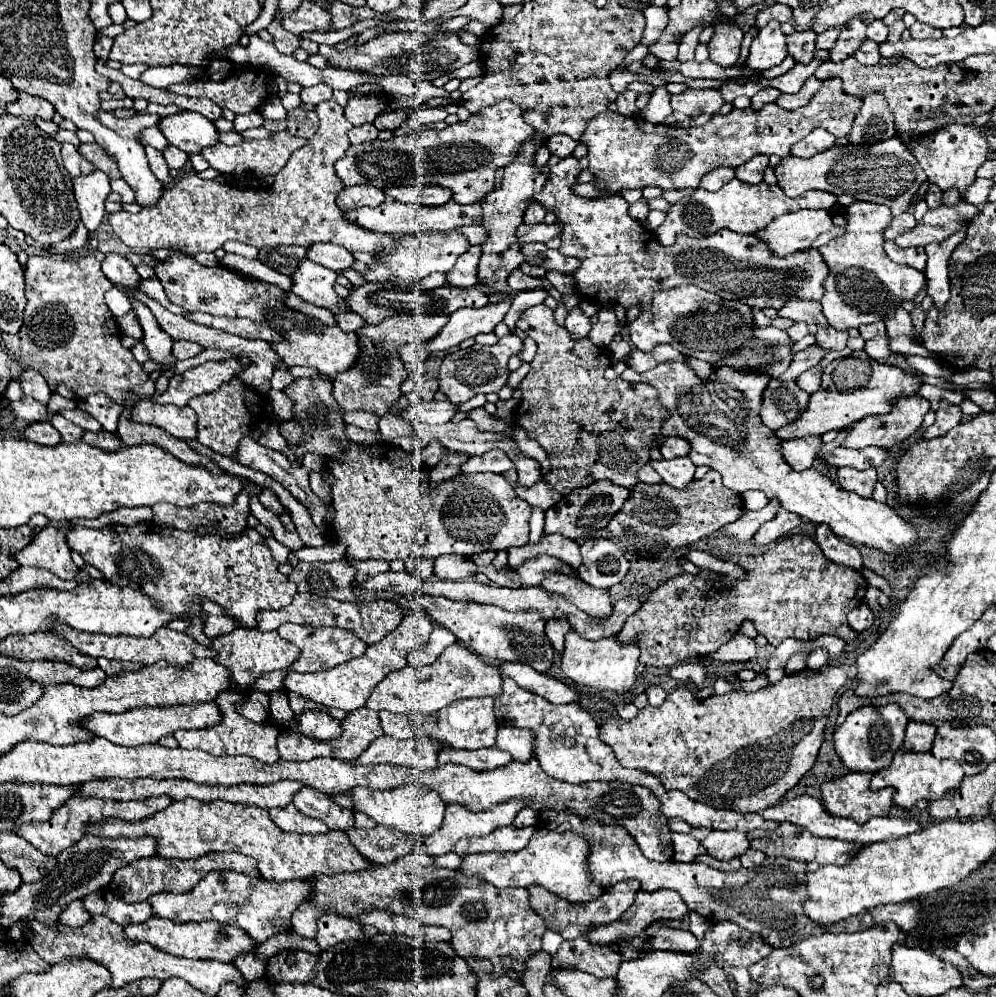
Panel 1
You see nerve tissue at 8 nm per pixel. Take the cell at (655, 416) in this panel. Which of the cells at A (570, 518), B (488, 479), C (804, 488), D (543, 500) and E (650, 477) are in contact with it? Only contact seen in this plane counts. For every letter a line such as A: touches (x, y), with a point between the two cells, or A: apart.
A: touches (597, 481)
B: apart
C: touches (657, 398)
D: touches (552, 487)
E: touches (638, 468)

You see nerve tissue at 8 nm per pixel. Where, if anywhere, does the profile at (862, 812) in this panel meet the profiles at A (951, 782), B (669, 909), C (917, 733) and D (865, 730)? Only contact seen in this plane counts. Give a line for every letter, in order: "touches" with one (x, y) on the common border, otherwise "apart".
A: touches (882, 787)
B: apart
C: apart
D: touches (861, 771)

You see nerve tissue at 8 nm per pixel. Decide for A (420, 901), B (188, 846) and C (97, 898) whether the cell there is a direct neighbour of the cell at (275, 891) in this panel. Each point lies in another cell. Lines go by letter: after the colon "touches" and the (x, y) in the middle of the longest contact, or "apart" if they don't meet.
A: touches (300, 904)
B: touches (283, 881)
C: touches (150, 907)

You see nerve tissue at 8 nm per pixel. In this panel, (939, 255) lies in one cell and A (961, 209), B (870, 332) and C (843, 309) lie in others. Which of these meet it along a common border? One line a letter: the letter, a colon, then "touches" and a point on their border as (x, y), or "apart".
A: touches (944, 239)
B: apart
C: touches (925, 279)

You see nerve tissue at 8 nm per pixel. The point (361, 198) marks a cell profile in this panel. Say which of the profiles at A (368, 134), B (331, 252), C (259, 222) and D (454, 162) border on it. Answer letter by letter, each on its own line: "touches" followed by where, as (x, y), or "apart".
A: apart
B: apart
C: touches (336, 202)
D: touches (366, 183)

